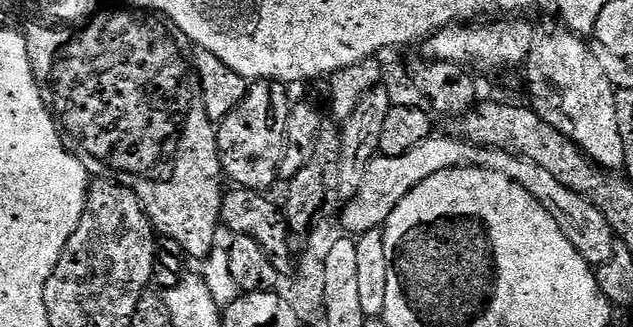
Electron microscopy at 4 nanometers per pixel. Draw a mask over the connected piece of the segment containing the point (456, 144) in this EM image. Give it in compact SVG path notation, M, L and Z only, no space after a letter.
M431 136L423 140L423 144L415 144L415 148L411 148L411 152L403 152L403 156L378 156L373 159L367 168L367 176L363 176L359 192L344 203L345 211L344 206L340 211L342 214L339 216L339 223L346 235L360 236L384 227L399 200L403 200L407 192L423 184L423 180L439 172L457 170L460 166L478 166L484 170L499 172L515 180L515 184L519 184L527 192L531 192L531 196L539 200L539 204L543 204L547 212L553 214L563 236L571 240L575 252L579 252L579 256L583 256L583 260L587 260L590 266L596 268L611 260L615 245L613 226L590 198L584 198L579 192L571 192L571 188L559 184L559 180L555 180L551 172L539 168L539 164L529 158L519 158L516 154L508 154L506 150L494 150L491 146L478 146L475 142L466 142L460 136L437 137Z

